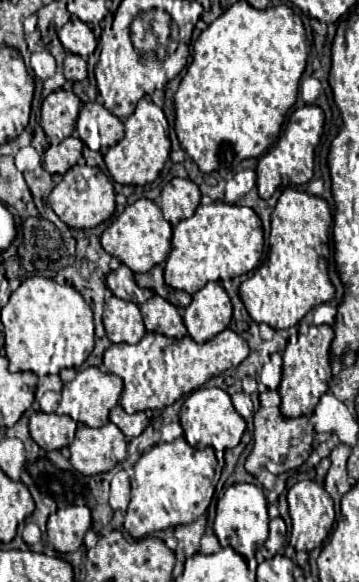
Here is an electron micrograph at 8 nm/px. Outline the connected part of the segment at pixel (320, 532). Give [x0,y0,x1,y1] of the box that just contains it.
[288,481,334,551]

